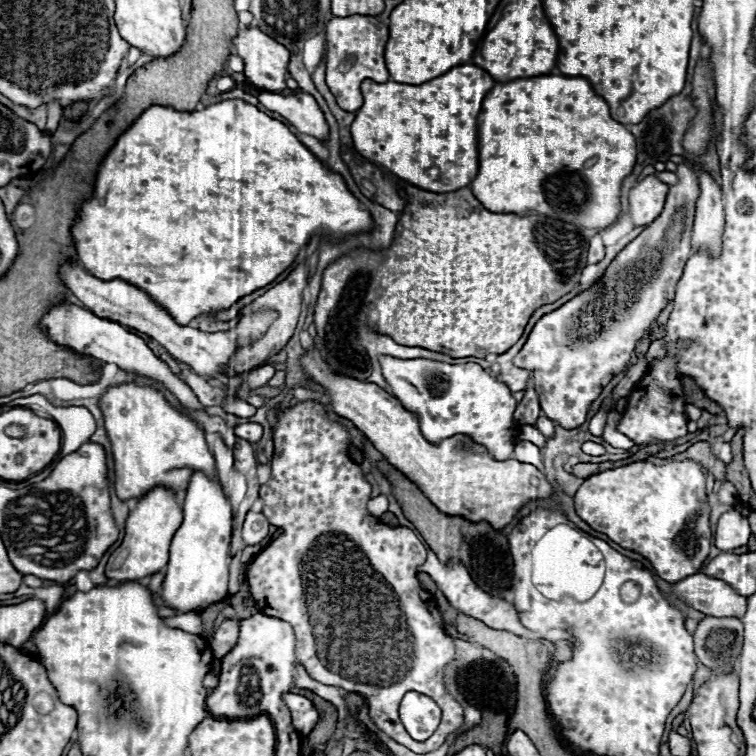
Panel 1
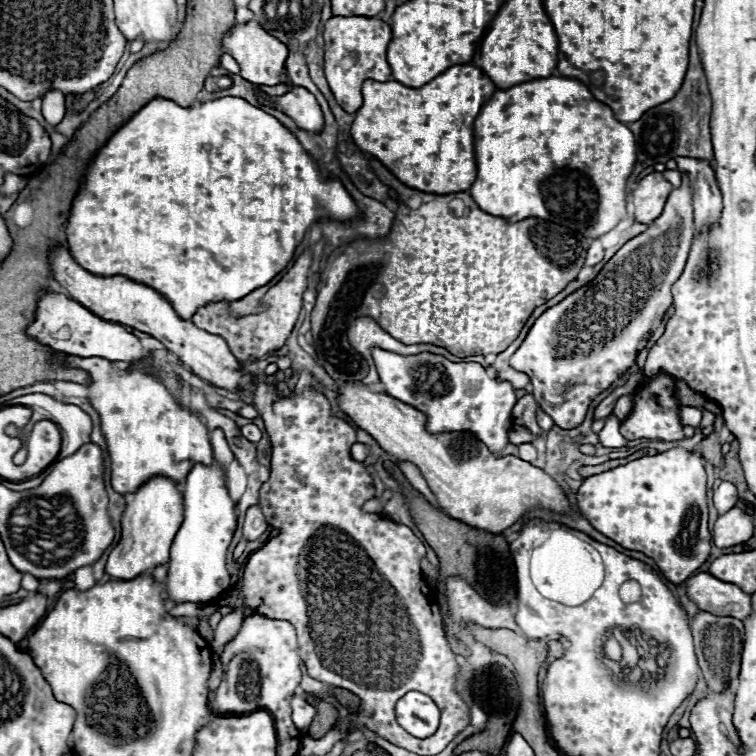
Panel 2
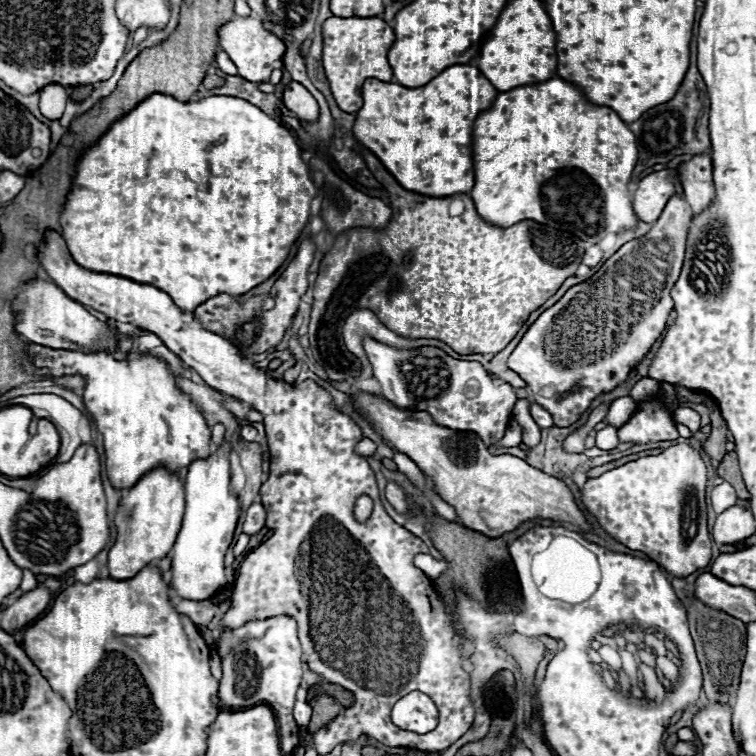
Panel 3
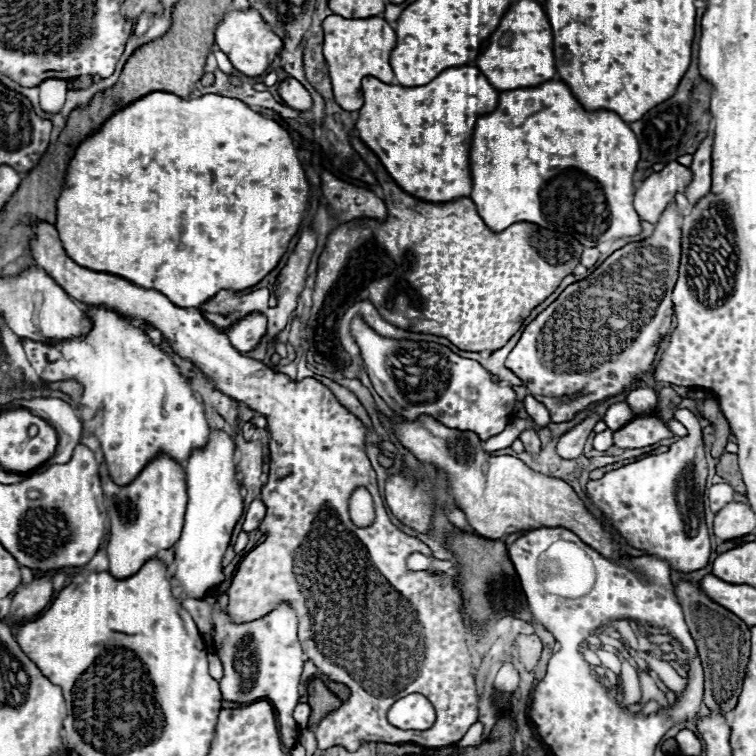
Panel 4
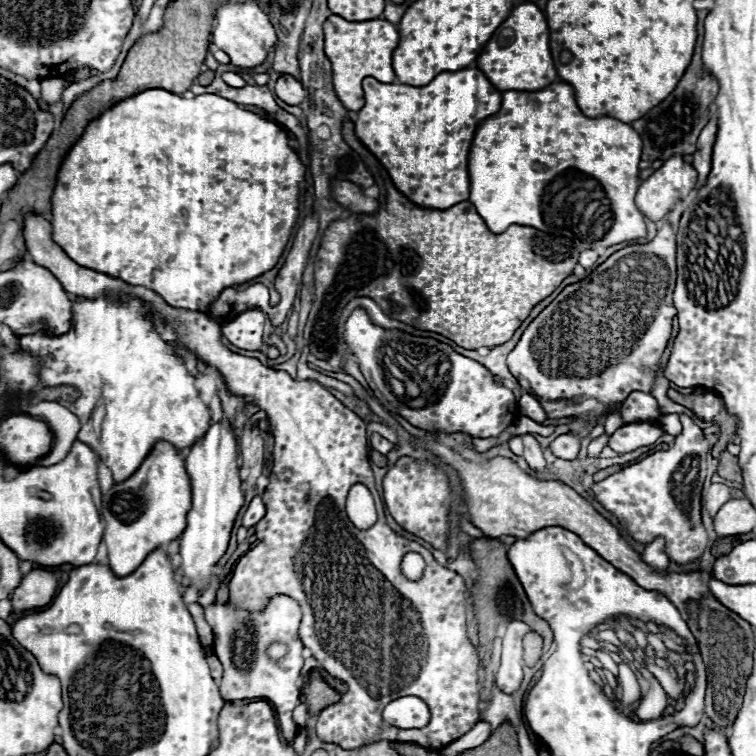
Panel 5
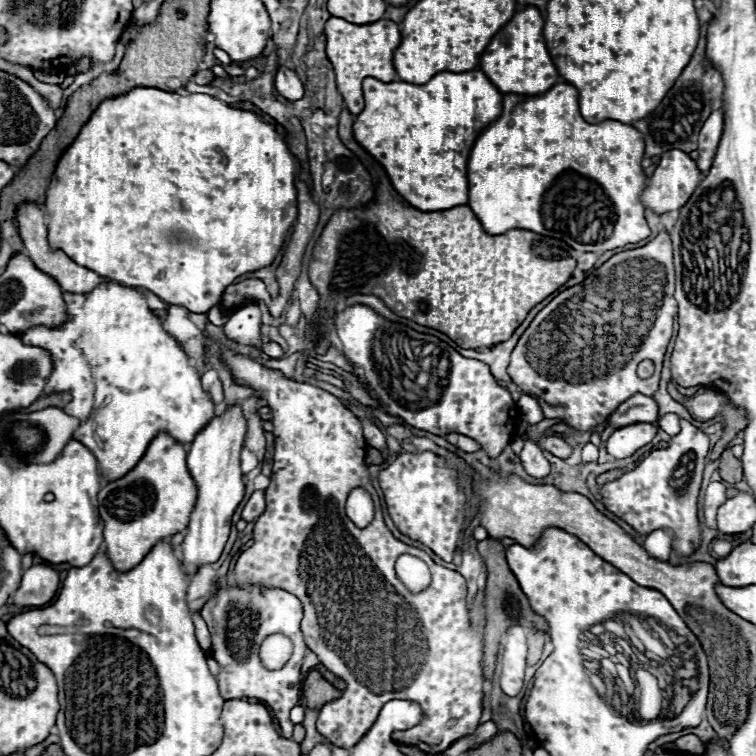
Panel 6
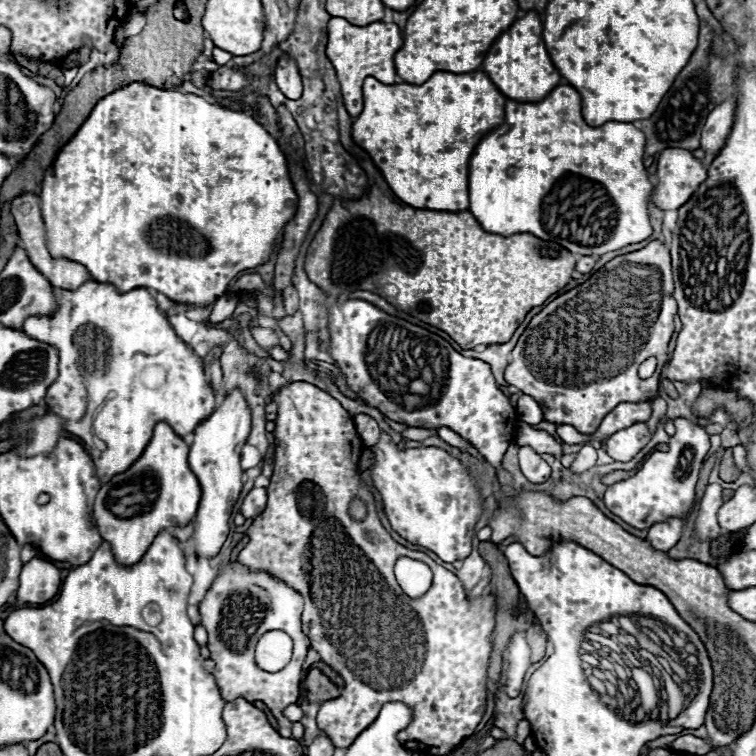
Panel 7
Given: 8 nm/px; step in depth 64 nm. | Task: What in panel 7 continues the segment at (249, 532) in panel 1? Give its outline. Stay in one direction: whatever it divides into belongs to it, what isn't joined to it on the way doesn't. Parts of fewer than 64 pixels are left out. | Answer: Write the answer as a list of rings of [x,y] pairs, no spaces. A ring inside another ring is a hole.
[[[252,488],[250,494],[244,498],[242,514],[246,518],[256,518],[266,508],[266,488]]]

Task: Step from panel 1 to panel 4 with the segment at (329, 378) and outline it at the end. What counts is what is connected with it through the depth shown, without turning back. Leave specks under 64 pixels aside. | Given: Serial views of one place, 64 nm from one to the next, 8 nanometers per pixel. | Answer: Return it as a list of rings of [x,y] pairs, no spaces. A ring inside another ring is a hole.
[[[432,416],[416,420],[388,418],[398,442],[410,450],[418,462],[434,466],[448,482],[448,494],[466,514],[468,524],[484,538],[502,538],[504,534],[540,528],[562,526],[596,548],[606,558],[620,558],[608,530],[586,510],[576,492],[560,478],[552,478],[528,468],[516,456],[490,456],[482,448],[482,440],[468,430],[452,430],[436,422]]]

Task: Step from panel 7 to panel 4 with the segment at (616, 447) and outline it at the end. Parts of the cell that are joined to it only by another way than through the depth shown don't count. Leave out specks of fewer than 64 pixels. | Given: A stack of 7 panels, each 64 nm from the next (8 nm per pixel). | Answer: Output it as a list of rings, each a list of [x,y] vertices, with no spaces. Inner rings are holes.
[[[642,414],[614,432],[614,444],[618,448],[628,450],[628,448],[650,446],[672,436],[674,436],[672,430],[658,414]]]

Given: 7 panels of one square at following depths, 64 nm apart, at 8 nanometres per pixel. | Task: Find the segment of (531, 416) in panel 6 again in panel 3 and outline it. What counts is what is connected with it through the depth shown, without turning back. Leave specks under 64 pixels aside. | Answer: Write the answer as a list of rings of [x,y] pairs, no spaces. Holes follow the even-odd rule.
[[[532,402],[532,406],[530,406],[530,414],[532,414],[532,418],[538,422],[540,428],[552,428],[552,426],[554,426],[552,416],[550,416],[542,406],[538,406],[536,402]]]

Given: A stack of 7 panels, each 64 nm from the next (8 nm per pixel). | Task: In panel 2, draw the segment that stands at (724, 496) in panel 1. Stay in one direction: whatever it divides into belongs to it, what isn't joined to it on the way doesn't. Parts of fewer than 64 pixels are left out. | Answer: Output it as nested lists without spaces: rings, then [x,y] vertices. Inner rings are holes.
[[[722,482],[714,490],[714,506],[718,508],[720,514],[724,514],[726,510],[734,508],[736,502],[738,502],[738,496],[736,496],[736,486],[732,482]]]

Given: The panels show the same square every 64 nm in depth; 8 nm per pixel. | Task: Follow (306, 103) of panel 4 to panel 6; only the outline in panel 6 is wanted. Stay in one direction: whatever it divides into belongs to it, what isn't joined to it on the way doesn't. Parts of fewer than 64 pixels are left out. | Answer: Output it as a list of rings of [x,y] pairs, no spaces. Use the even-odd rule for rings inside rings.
[[[284,66],[278,68],[274,86],[276,86],[276,92],[290,102],[296,102],[304,96],[304,86],[302,86],[300,78],[296,76],[296,72],[290,68],[284,68]]]

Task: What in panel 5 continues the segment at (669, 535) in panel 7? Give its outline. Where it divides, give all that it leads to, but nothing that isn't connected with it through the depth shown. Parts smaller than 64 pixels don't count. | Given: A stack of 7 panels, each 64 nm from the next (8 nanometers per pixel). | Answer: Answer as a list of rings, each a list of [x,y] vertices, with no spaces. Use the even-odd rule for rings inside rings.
[[[656,538],[654,542],[650,542],[650,546],[646,546],[646,550],[644,550],[644,554],[642,554],[642,560],[644,560],[646,564],[650,564],[652,568],[656,568],[656,570],[668,568],[670,560],[668,560],[668,556],[664,554],[664,542],[662,542],[662,538]]]

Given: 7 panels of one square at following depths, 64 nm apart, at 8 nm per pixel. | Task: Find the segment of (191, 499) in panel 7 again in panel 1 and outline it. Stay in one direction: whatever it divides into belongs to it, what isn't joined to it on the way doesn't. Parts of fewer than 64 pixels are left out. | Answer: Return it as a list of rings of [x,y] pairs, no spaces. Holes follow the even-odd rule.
[[[158,486],[136,502],[136,510],[126,520],[126,534],[122,544],[112,552],[106,564],[106,576],[120,582],[134,582],[160,572],[168,564],[170,540],[182,524],[182,508],[176,502],[174,492]]]

